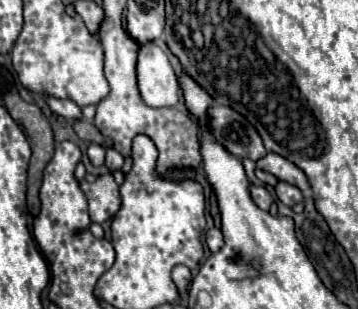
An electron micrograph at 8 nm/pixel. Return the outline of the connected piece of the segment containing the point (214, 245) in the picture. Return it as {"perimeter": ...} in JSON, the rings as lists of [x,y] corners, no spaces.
{"perimeter":[[[211,228],[211,230],[207,232],[207,236],[205,236],[205,242],[207,242],[207,246],[209,246],[211,252],[217,252],[217,250],[223,246],[223,234],[221,234],[221,230]]]}

